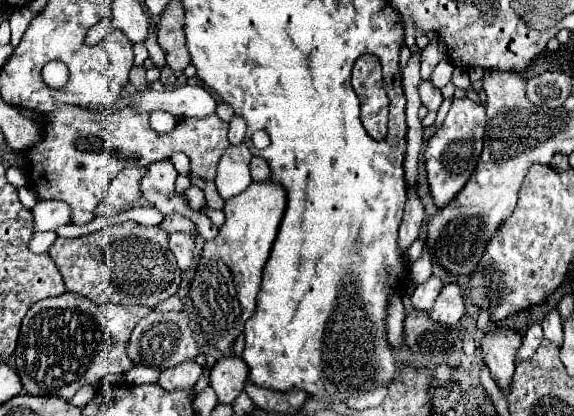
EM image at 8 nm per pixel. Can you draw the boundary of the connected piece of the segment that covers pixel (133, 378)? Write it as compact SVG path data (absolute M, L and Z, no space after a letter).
M135 365L135 367L125 375L125 379L127 379L129 383L135 383L135 385L141 385L141 383L157 383L159 371L157 371L157 369L151 369L151 367Z

